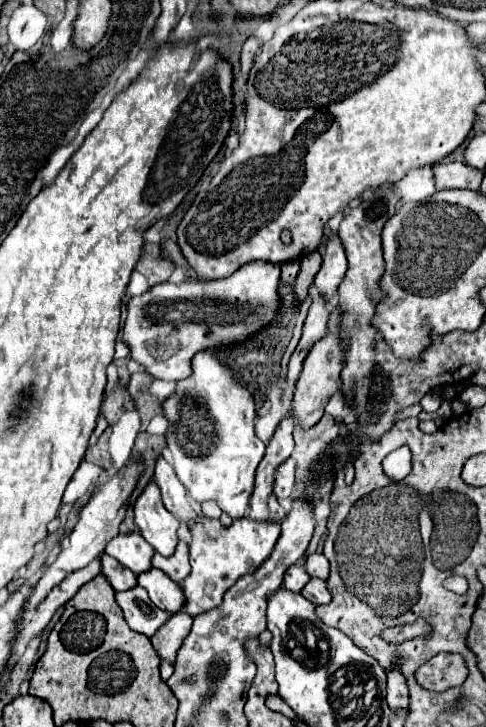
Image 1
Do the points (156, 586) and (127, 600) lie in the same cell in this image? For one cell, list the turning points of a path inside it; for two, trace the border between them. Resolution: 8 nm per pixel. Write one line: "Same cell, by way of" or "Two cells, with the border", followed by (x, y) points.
Two cells, with the border (137, 584), (147, 590), (149, 599), (157, 607), (168, 611), (170, 614)

